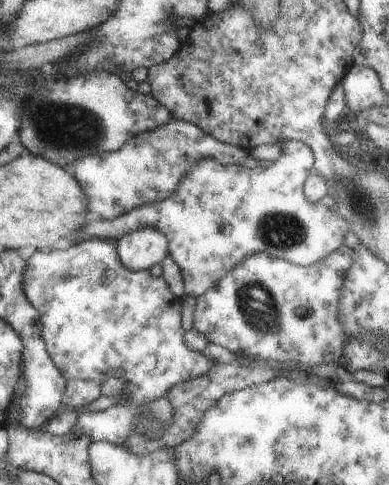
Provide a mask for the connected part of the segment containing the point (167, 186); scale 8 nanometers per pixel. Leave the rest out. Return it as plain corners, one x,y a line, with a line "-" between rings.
172,119
168,124
132,136
114,152
100,152
72,160
63,169
82,186
90,217
112,220
142,204
168,198
182,176
202,158
212,158
220,166
240,166
249,152
204,134
194,124

